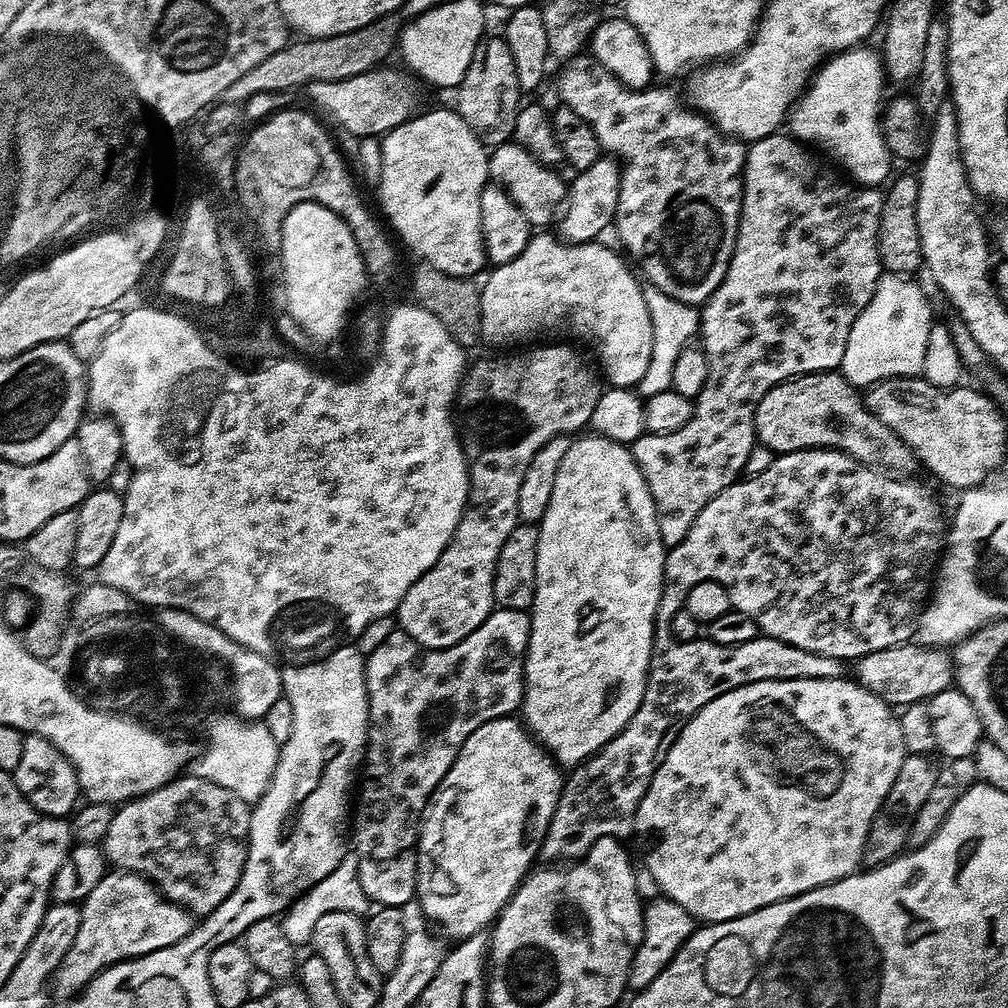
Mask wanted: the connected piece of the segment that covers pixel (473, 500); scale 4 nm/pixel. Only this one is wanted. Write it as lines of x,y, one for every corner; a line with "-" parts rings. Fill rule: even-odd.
544,342
521,351
524,352
521,356
500,354
497,360
480,360
477,364
475,361
464,373
464,385
458,393
458,408
468,417
464,424
462,420
458,435
464,446
464,457
468,459
468,504
436,565
426,570
426,574
422,574
422,578
418,578
418,582
406,590
394,613
394,620
400,623
397,624
399,631
414,638
414,642
423,648
454,646
478,630
482,622
486,622
496,603
494,570
498,553
502,551
510,530
514,530
520,520
518,490
522,486
522,474
526,474
526,466
534,462
534,454
538,454
538,450
542,450
550,438
579,433
579,428
591,421
594,406
598,406
602,391
601,377
591,363
588,365
574,349
564,344
567,343

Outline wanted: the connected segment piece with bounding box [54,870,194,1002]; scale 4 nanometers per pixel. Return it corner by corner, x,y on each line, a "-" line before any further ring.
109,871
102,882
90,890
79,910
80,921
78,934
74,934
74,946
66,950
66,958
62,958
54,977
54,996
61,1002
80,995
80,991
99,972
112,964
135,960
137,956
145,956
159,948
174,946
189,936
194,927
191,912
161,896
149,880
133,872

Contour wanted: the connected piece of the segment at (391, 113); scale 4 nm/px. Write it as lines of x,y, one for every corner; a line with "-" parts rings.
381,66
338,82
314,82
307,85
306,93
308,92
309,98
322,111
329,112
350,135
354,136
353,138
380,138
385,132
411,120
421,107
419,106
421,85
417,77
407,71
399,72
396,68
388,67

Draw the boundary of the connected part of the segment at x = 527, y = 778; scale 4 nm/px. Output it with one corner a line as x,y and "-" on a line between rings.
515,715
503,716
478,726
478,730
474,730
474,734
470,734
470,738
466,738
466,742
462,742
462,750
454,758
450,770
446,770
442,782
432,794
426,815
420,821
418,843
415,847
416,894
414,900
415,903
420,905
425,917
433,925
441,924
453,936
453,941
459,942
465,940
468,936
473,936
475,932
484,932
495,921
496,917
500,915
500,911
508,905
508,899
515,894
517,886
522,883
524,877
533,867
532,859
537,859
540,843
544,841
544,835
548,832
564,782
565,777
562,775
561,765
556,763
553,756
543,748
540,741
528,731
527,727

